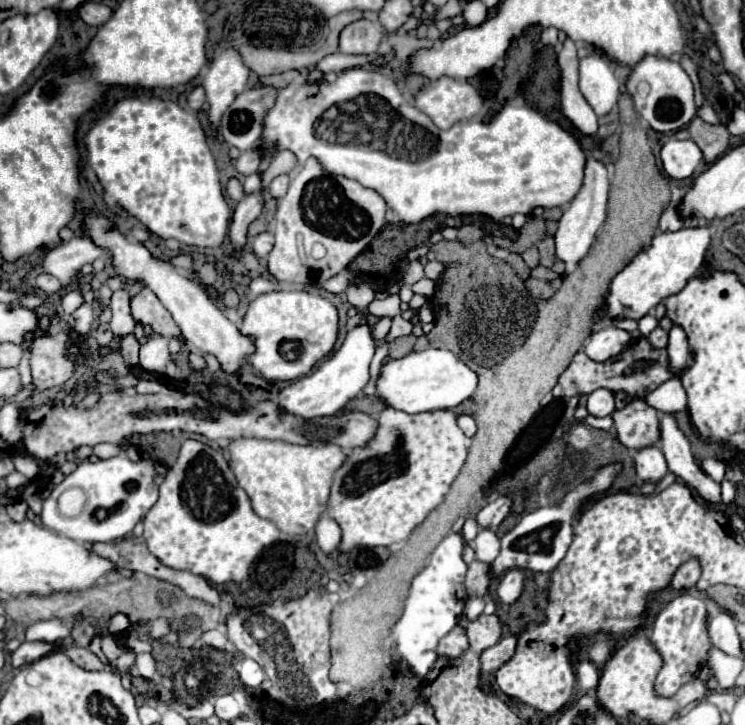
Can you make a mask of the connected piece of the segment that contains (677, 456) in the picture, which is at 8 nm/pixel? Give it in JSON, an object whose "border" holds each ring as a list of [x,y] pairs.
{"border":[[[669,413],[661,419],[661,451],[665,455],[669,471],[687,483],[687,487],[697,491],[707,503],[721,503],[721,485],[705,475],[705,471],[697,465],[687,437]]]}

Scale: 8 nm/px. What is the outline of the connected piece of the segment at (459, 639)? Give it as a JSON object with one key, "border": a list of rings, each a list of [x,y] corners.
{"border":[[[457,625],[439,641],[437,653],[447,657],[447,659],[457,659],[459,655],[463,655],[467,651],[467,647],[469,647],[469,641],[467,641],[465,627]]]}

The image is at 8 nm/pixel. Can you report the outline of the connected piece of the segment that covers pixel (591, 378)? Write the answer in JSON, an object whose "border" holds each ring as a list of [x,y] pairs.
{"border":[[[639,337],[631,341],[631,345],[619,353],[615,359],[595,363],[593,359],[587,357],[585,351],[579,351],[569,367],[563,371],[559,377],[557,385],[553,387],[555,397],[573,397],[573,395],[589,395],[595,389],[609,389],[609,391],[625,391],[631,399],[641,399],[653,389],[657,389],[661,383],[671,379],[673,375],[667,369],[667,351],[665,349],[653,349],[651,343],[645,337]]]}

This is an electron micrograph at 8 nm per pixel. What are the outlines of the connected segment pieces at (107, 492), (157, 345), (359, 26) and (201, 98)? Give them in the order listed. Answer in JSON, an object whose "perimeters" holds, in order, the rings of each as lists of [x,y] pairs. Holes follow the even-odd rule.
{"perimeters":[[[[125,453],[111,457],[107,461],[81,461],[79,467],[67,475],[59,485],[55,485],[53,493],[43,501],[41,519],[43,525],[59,535],[67,535],[81,543],[95,543],[95,541],[117,541],[129,535],[137,521],[155,505],[157,491],[159,491],[159,477],[155,473],[151,459],[141,459],[137,463],[129,461]],[[69,487],[81,487],[87,493],[87,507],[79,517],[67,519],[57,511],[57,497]]],[[[149,335],[145,345],[139,351],[139,367],[149,373],[163,371],[171,359],[167,345],[169,345],[169,339],[159,335]]],[[[361,17],[353,23],[349,23],[341,35],[339,35],[339,51],[341,53],[365,53],[365,55],[373,55],[379,49],[381,43],[381,29],[377,23]]],[[[195,87],[195,89],[189,93],[187,103],[189,103],[189,107],[191,107],[193,111],[199,111],[201,105],[205,103],[205,91],[203,91],[203,87]]]]}

